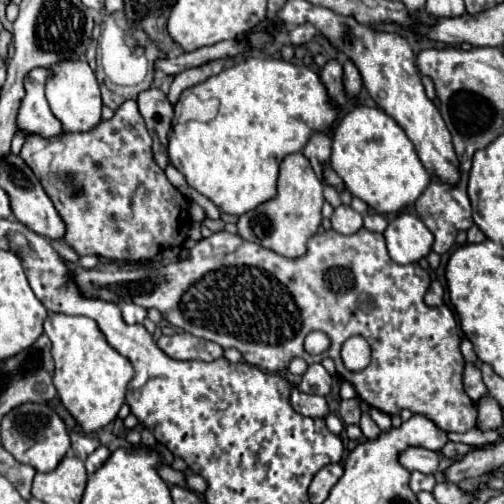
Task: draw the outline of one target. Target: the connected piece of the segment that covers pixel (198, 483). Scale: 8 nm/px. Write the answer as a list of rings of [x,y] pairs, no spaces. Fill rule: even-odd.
[[[189,473],[186,475],[186,485],[198,494],[203,494],[207,489],[206,480],[200,474],[195,473]]]

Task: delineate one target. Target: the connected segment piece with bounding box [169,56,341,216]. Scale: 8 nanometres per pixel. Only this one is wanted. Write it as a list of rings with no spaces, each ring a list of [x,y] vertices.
[[[249,56],[235,66],[225,68],[221,74],[193,86],[191,92],[199,98],[219,98],[219,114],[211,122],[191,120],[185,124],[173,124],[173,132],[177,132],[175,136],[171,132],[169,136],[169,160],[187,178],[191,188],[207,196],[221,212],[231,216],[241,216],[243,212],[273,200],[283,158],[301,152],[315,132],[325,134],[341,112],[331,100],[327,100],[327,88],[323,88],[321,78],[309,66],[285,60],[261,60],[257,56]]]

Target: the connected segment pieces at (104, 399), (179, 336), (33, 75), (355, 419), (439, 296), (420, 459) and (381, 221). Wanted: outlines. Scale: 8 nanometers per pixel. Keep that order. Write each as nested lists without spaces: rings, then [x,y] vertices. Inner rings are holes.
[[[49,314],[45,320],[45,334],[53,342],[53,386],[57,388],[61,404],[71,412],[85,434],[105,428],[117,418],[125,402],[127,384],[133,378],[131,362],[107,344],[97,324],[87,316]]]
[[[175,332],[173,336],[161,336],[159,348],[175,360],[217,360],[223,356],[223,348],[215,342],[199,340],[187,332]]]
[[[33,68],[25,76],[25,98],[21,100],[21,106],[17,112],[17,128],[27,136],[39,134],[39,136],[51,138],[51,136],[63,134],[63,126],[51,114],[45,98],[47,78],[51,78],[49,68]]]
[[[351,398],[351,400],[343,400],[339,406],[339,416],[345,424],[359,424],[361,420],[361,406],[359,406],[359,398]]]
[[[435,280],[433,284],[431,284],[431,288],[427,290],[427,294],[425,294],[425,304],[427,306],[441,306],[443,304],[443,286]]]
[[[411,446],[399,454],[399,462],[407,470],[419,470],[423,474],[435,474],[437,466],[439,466],[439,456],[433,450]]]
[[[365,214],[365,228],[371,232],[383,232],[387,228],[387,220],[381,214]]]

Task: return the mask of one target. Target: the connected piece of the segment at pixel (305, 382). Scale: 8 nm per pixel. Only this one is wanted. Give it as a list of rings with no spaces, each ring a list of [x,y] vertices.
[[[311,364],[307,368],[307,372],[303,374],[303,380],[299,382],[299,390],[307,392],[307,394],[327,396],[331,390],[331,382],[333,382],[333,378],[323,368],[323,364]]]

